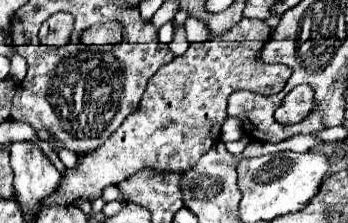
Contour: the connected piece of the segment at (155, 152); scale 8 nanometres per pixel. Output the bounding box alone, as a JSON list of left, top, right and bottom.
[43,17,291,205]

